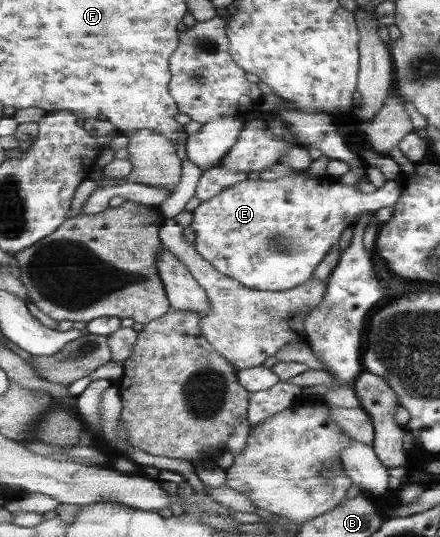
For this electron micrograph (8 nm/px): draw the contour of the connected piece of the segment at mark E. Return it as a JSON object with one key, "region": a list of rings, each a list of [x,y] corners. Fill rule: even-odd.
{"region":[[[295,172],[275,181],[252,176],[233,188],[225,189],[213,200],[204,202],[194,210],[191,226],[198,234],[197,251],[222,274],[239,280],[253,290],[293,290],[314,278],[317,268],[333,247],[339,244],[343,232],[353,228],[361,212],[394,207],[401,197],[402,189],[395,179],[388,180],[383,188],[377,188],[373,193],[364,193],[358,189],[358,185],[343,185],[337,178],[328,175],[315,177],[307,172]]]}

